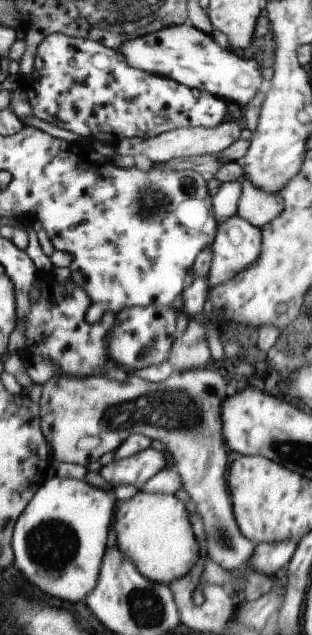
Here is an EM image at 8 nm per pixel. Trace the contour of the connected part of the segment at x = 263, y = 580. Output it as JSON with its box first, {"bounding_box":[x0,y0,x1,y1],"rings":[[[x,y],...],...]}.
{"bounding_box":[41,368,280,601],"rings":[[[209,368],[176,372],[168,380],[153,383],[131,374],[125,381],[113,380],[107,376],[95,375],[77,378],[77,376],[53,376],[43,385],[41,397],[41,421],[44,436],[52,447],[53,462],[74,463],[87,467],[89,463],[98,462],[103,454],[116,451],[133,433],[141,433],[147,438],[165,444],[171,462],[183,480],[183,490],[193,496],[197,502],[197,510],[205,518],[205,546],[207,556],[227,571],[245,572],[249,587],[244,601],[259,600],[261,596],[275,590],[280,575],[271,577],[251,568],[251,558],[255,554],[257,543],[249,540],[239,530],[232,494],[225,486],[225,464],[227,464],[227,444],[223,438],[223,400],[227,398],[227,380]]]}

